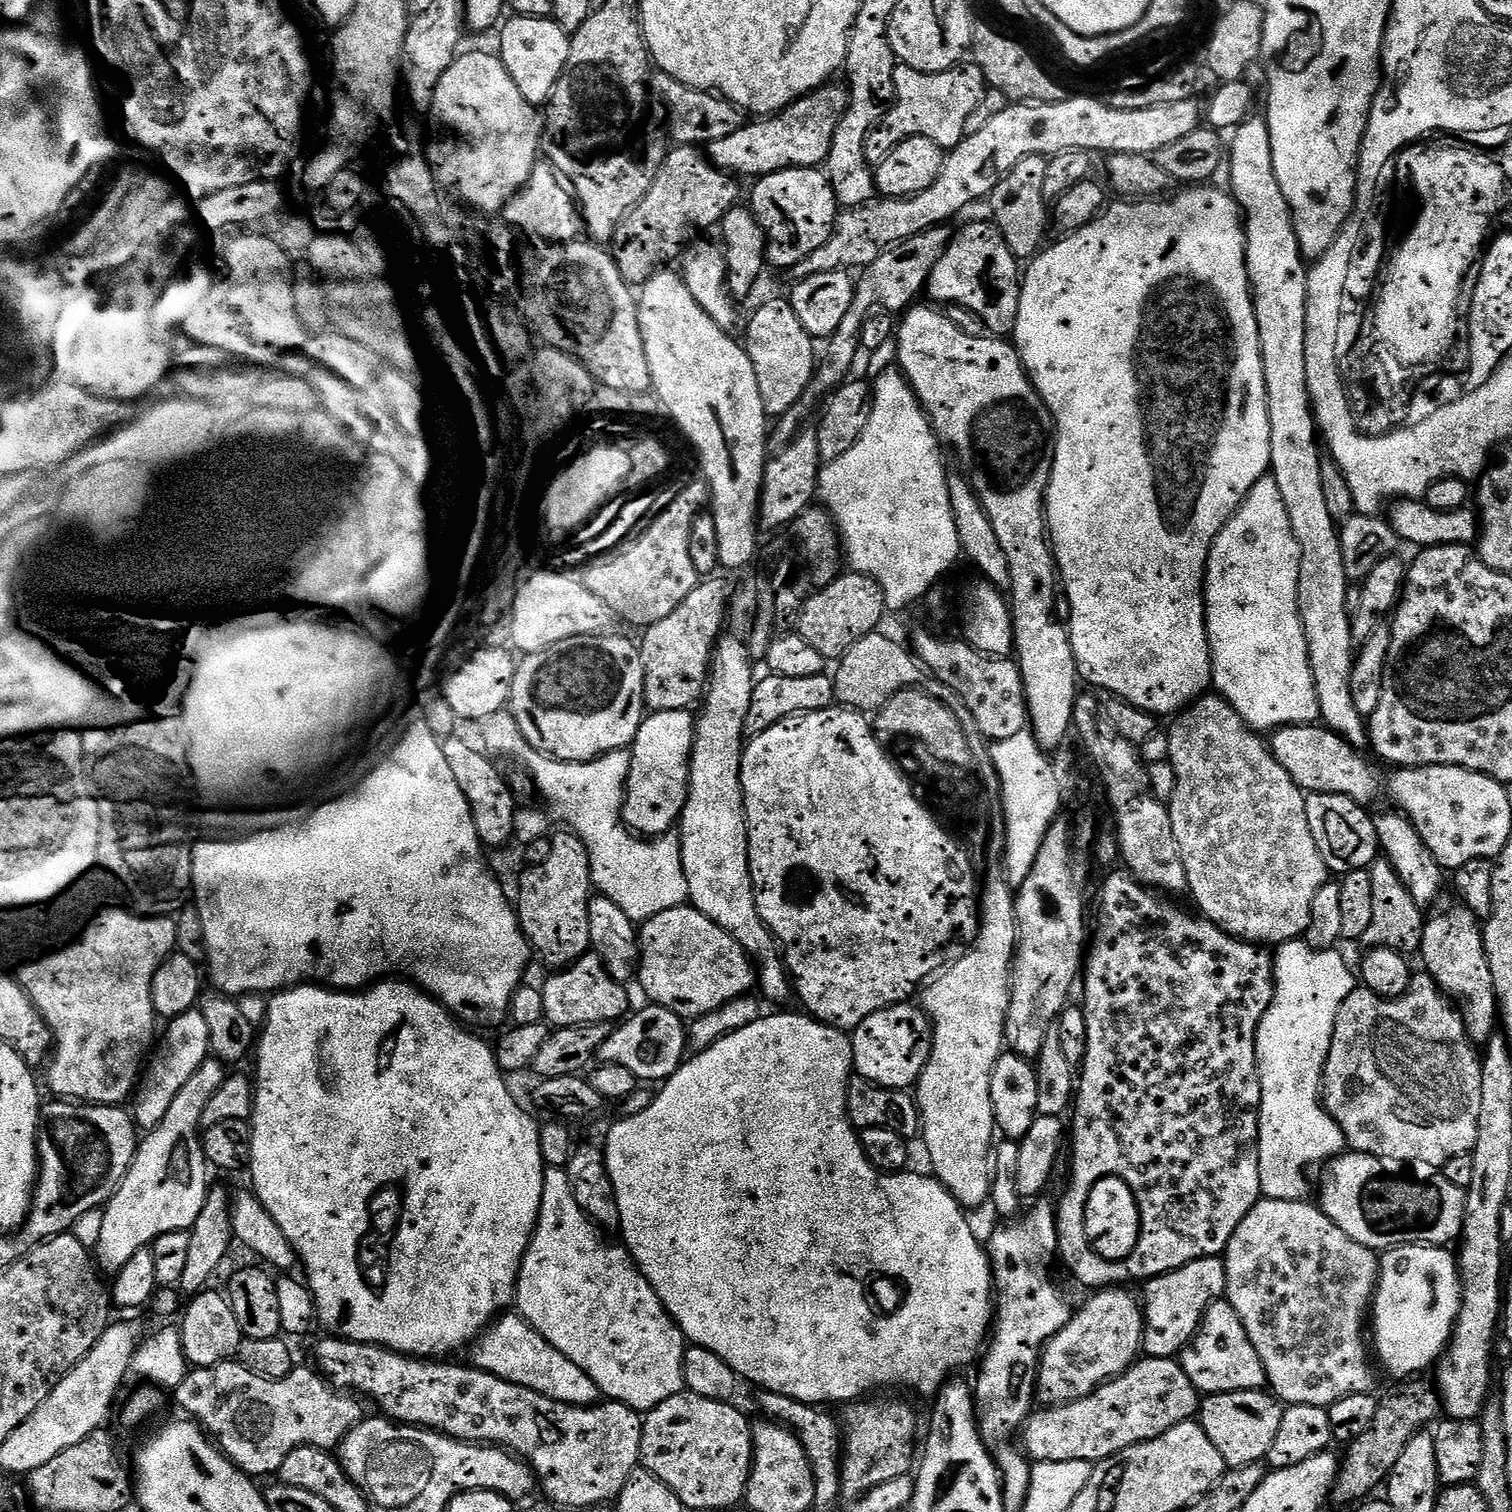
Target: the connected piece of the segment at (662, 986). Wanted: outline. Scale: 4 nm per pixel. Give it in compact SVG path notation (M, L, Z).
M691 906L671 908L650 920L643 921L638 932L641 961L638 969L638 984L644 987L653 1005L670 1010L681 1018L705 1016L731 1004L734 1000L747 997L751 988L758 984L758 972L754 961L744 947L726 930Z

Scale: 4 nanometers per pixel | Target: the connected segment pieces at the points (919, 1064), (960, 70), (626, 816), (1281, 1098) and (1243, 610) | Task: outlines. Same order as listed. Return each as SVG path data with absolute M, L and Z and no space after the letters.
M905 1002L870 1014L856 1028L851 1029L852 1067L855 1075L884 1088L911 1089L932 1054L932 1022L923 1007Z
M975 62L945 72L919 72L900 66L895 82L897 96L890 112L890 122L892 120L896 127L897 137L903 138L918 130L919 135L930 138L945 150L955 148L964 139L970 128L968 119L981 111L986 91L984 71Z
M687 711L652 712L645 715L638 730L636 740L630 746L630 763L628 765L628 786L624 797L622 819L633 833L644 838L660 838L677 827L684 814L684 803L688 801L688 774L692 759L693 737L690 735Z
M1297 938L1288 941L1287 944L1281 944L1274 952L1274 967L1276 969L1276 989L1274 998L1270 1002L1270 1010L1262 1018L1262 1022L1256 1031L1256 1065L1260 1071L1260 1085L1262 1086L1262 1102L1260 1103L1260 1190L1269 1200L1302 1200L1309 1194L1308 1180L1304 1177L1304 1168L1311 1164L1320 1164L1331 1161L1333 1158L1341 1155L1345 1151L1346 1141L1342 1130L1334 1122L1331 1114L1324 1109L1322 1103L1322 1081L1324 1078L1324 1063L1330 1050L1330 1042L1334 1034L1334 1022L1338 1018L1338 1010L1346 998L1355 992L1358 987L1358 976L1355 971L1348 969L1348 964L1339 956L1336 950L1321 950L1312 948L1308 945L1307 939Z
M1266 475L1250 490L1250 494L1240 503L1240 508L1228 519L1228 525L1221 530L1212 543L1208 557L1208 570L1204 578L1204 620L1208 624L1208 645L1212 651L1212 684L1215 691L1228 701L1230 707L1238 713L1253 729L1268 728L1275 730L1285 726L1312 724L1321 719L1320 703L1316 693L1316 682L1312 677L1312 667L1308 661L1308 639L1304 636L1304 624L1300 620L1300 602L1298 599L1298 578L1300 577L1300 547L1292 535L1290 514L1286 514L1286 502L1282 502L1282 490L1271 475Z

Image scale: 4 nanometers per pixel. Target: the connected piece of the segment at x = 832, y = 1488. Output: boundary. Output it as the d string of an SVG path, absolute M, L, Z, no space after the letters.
M763 1390L755 1393L765 1417L775 1418L781 1425L787 1426L796 1433L808 1455L812 1473L816 1479L815 1507L832 1508L842 1489L842 1424L839 1419L831 1416L831 1411L820 1406L804 1404L801 1400L791 1400L789 1396L774 1394Z

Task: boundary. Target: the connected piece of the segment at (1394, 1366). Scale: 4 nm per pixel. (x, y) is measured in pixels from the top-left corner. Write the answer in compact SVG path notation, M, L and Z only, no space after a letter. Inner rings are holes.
M1406 1244L1403 1248L1390 1248L1387 1249L1380 1256L1380 1279L1376 1286L1376 1295L1374 1297L1374 1303L1370 1308L1371 1321L1370 1328L1376 1331L1376 1348L1374 1344L1374 1352L1380 1355L1380 1360L1393 1372L1394 1375L1400 1376L1396 1378L1412 1378L1420 1372L1423 1368L1428 1368L1439 1361L1442 1353L1447 1349L1449 1339L1452 1334L1452 1329L1456 1327L1456 1317L1460 1315L1460 1302L1462 1299L1462 1277L1460 1275L1460 1269L1458 1267L1458 1260L1455 1255L1452 1256L1448 1253L1449 1249L1444 1246L1429 1246L1427 1244Z

